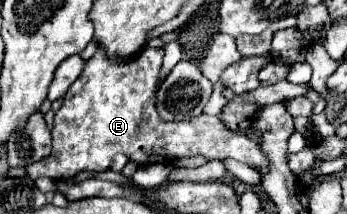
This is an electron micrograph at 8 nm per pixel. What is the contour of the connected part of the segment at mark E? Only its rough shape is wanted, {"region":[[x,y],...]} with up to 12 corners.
{"region":[[103,48],[55,112],[33,180],[189,156],[269,168],[217,116],[159,120],[163,48]]}

